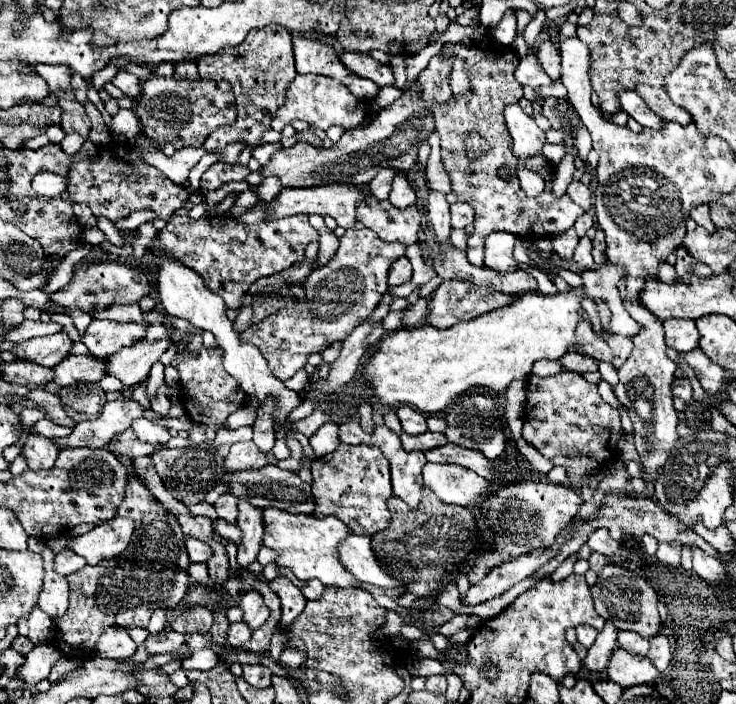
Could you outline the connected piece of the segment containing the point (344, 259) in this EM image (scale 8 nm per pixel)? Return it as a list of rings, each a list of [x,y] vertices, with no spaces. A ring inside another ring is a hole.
[[[348,229],[340,239],[340,247],[332,261],[312,271],[308,277],[304,287],[306,301],[294,301],[260,325],[248,327],[242,333],[242,339],[260,349],[280,381],[288,381],[306,365],[308,355],[324,351],[334,341],[342,341],[354,327],[370,317],[382,295],[388,291],[388,271],[394,261],[396,253],[390,253],[390,243],[380,241],[374,231]]]

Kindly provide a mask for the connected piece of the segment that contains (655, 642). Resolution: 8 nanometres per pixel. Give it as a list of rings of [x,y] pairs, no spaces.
[[[656,635],[650,639],[650,653],[648,659],[652,661],[652,665],[662,673],[668,663],[670,663],[670,643],[666,635]]]

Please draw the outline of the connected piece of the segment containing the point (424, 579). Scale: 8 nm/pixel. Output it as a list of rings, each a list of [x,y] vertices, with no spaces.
[[[422,487],[422,501],[418,509],[408,509],[398,497],[388,499],[388,509],[392,513],[390,527],[372,535],[374,553],[384,569],[388,569],[400,581],[412,581],[408,591],[416,597],[440,595],[448,581],[458,573],[470,571],[474,559],[482,553],[484,541],[478,529],[478,507],[460,507],[440,501],[432,489]]]

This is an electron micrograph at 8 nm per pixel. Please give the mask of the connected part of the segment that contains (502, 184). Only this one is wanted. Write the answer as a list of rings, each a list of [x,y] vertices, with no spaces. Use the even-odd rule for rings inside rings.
[[[486,35],[482,41],[472,43],[470,47],[458,43],[446,45],[446,53],[452,53],[456,57],[452,65],[450,75],[450,87],[452,87],[452,99],[446,105],[436,105],[432,109],[436,119],[436,133],[440,135],[442,145],[442,159],[446,165],[446,171],[452,179],[452,191],[458,195],[458,201],[468,203],[476,217],[474,217],[474,231],[468,235],[468,247],[466,255],[470,263],[484,265],[484,241],[494,231],[510,231],[520,239],[536,241],[560,235],[568,231],[574,221],[584,213],[582,207],[578,207],[568,195],[562,195],[560,199],[552,193],[552,173],[554,165],[540,153],[540,157],[528,157],[524,165],[536,173],[540,173],[546,179],[546,189],[538,197],[528,197],[516,177],[516,165],[518,157],[512,153],[512,139],[506,129],[502,111],[508,103],[518,103],[522,97],[522,85],[514,79],[514,69],[518,65],[518,57],[510,47],[504,47],[496,43],[490,35]],[[476,131],[480,137],[484,137],[490,145],[490,149],[474,159],[466,155],[466,137]],[[508,167],[510,177],[500,177],[500,169]]]

